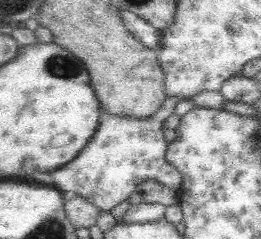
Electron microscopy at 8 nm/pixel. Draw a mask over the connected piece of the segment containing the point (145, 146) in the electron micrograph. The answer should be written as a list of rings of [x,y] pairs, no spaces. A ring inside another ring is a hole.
[[[166,97],[160,106],[147,117],[114,116],[102,113],[100,122],[88,144],[74,160],[48,176],[52,186],[62,195],[83,198],[100,211],[110,211],[126,200],[140,182],[154,180],[176,192],[181,187],[180,174],[164,161],[166,140],[162,136],[164,121],[173,113],[177,98]]]

